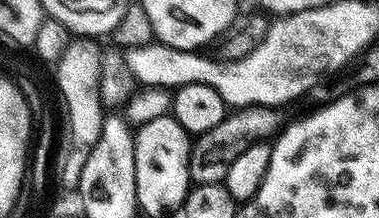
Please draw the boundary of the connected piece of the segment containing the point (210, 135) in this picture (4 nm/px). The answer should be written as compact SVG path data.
M246 105L244 109L228 112L226 117L209 131L198 134L191 146L189 169L192 182L196 185L218 185L226 182L233 159L245 151L245 147L258 141L270 142L284 128L285 120L278 108L269 105Z

